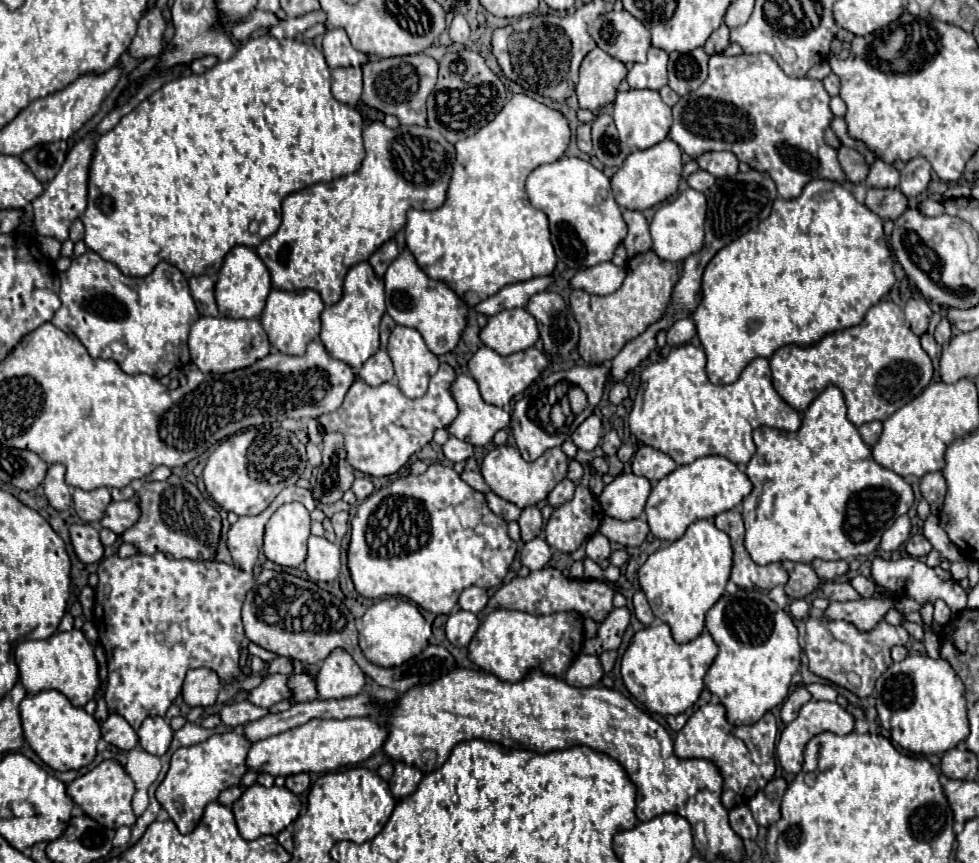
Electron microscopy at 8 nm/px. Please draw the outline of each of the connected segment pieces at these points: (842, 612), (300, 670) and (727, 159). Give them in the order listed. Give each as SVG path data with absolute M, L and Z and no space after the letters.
M860 598L856 602L832 602L824 610L824 616L830 620L850 622L860 632L870 632L878 622L884 620L890 608L894 608L890 598Z
M296 664L294 676L290 680L292 688L292 700L294 702L312 702L316 700L316 680L308 674L304 674L304 666Z
M706 152L696 162L700 170L706 170L716 178L734 176L738 172L738 160L732 152Z

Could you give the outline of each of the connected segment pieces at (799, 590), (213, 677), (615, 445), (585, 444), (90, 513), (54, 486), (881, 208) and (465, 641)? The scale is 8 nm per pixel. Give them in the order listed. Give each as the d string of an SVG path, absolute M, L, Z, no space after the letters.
M784 560L782 562L784 570L790 574L790 580L786 584L786 594L788 598L804 598L806 594L810 594L814 588L820 586L820 578L816 576L816 572L812 570L810 564L798 564L798 562L790 562Z
M196 668L186 674L182 698L190 706L214 706L220 692L220 678L208 668Z
M610 430L610 432L606 432L604 434L604 438L602 438L602 442L600 442L600 446L602 446L602 450L604 450L604 454L606 456L614 456L616 454L616 450L620 448L620 438L618 438L618 434L616 434L616 430Z
M590 418L590 420L584 420L584 422L576 428L576 432L572 434L572 440L574 440L574 444L576 444L580 450L592 452L592 450L598 446L602 434L604 434L604 430L602 430L602 426L600 426L600 420L592 420L592 418Z
M96 488L96 490L76 490L74 492L74 508L76 514L90 524L96 524L102 520L108 504L112 502L112 496L108 492L108 488Z
M52 464L42 482L44 494L56 510L66 510L72 504L72 494L68 484L64 482L64 474L66 474L66 468L62 464Z
M868 188L866 206L874 214L878 214L882 220L896 220L896 216L900 216L900 212L904 212L908 208L908 200L898 188L894 188L894 190Z
M458 610L458 612L450 614L450 618L446 622L446 638L456 648L462 648L462 646L470 644L470 640L474 638L478 628L480 628L480 618L476 614Z

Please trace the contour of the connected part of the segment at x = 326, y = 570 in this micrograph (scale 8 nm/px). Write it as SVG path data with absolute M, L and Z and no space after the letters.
M310 536L306 572L314 582L334 582L340 576L340 546L328 542L326 538Z

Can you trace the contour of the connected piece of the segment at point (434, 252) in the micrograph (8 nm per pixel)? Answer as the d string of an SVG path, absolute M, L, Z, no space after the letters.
M512 94L492 122L480 128L474 136L456 142L456 166L444 206L432 212L408 212L408 222L404 228L406 246L414 254L420 268L434 280L444 280L468 306L476 306L480 300L494 296L508 284L550 276L556 266L556 254L550 242L548 216L530 204L524 182L540 164L560 160L568 146L570 126L562 112L530 98L528 94Z

